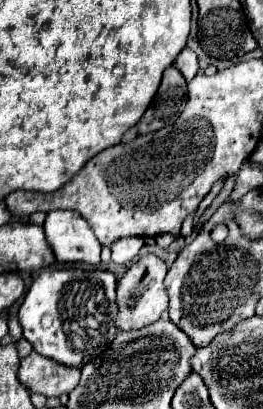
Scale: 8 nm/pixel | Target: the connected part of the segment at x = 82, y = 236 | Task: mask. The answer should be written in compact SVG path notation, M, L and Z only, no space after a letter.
M53 210L43 226L57 262L101 264L101 242L79 212Z

